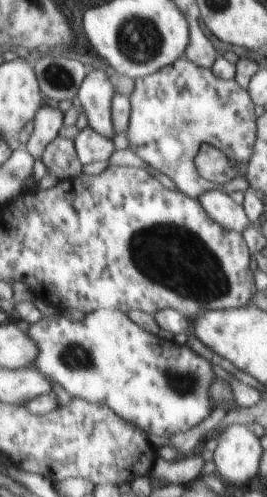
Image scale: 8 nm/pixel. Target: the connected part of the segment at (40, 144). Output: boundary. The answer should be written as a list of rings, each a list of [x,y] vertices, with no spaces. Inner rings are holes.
[[[40,107],[33,118],[34,129],[30,133],[30,139],[23,147],[33,158],[40,160],[47,146],[58,137],[62,127],[64,107]]]

